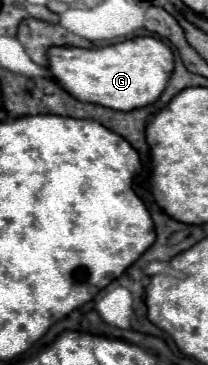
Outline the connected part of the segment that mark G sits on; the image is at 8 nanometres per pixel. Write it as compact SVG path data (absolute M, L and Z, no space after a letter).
M152 36L132 38L90 50L52 48L52 52L48 52L48 60L50 72L58 78L66 92L72 92L72 96L76 96L76 100L100 104L120 112L130 112L154 104L164 92L174 70L172 50Z

